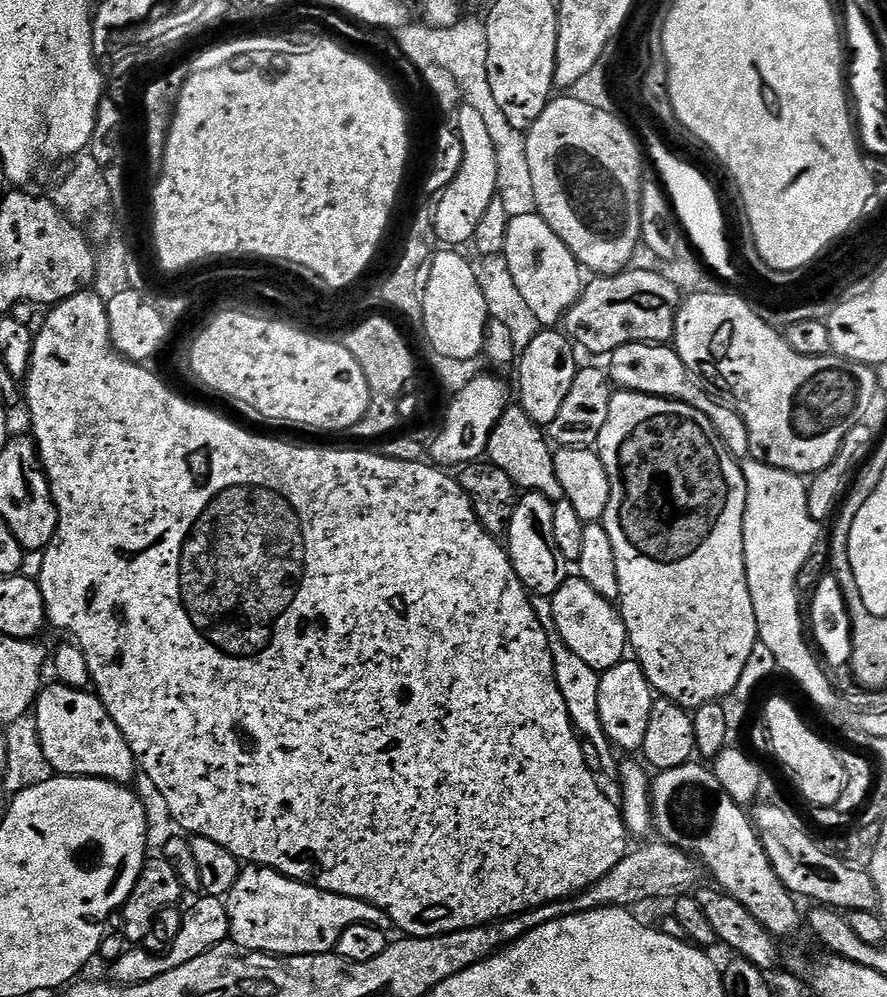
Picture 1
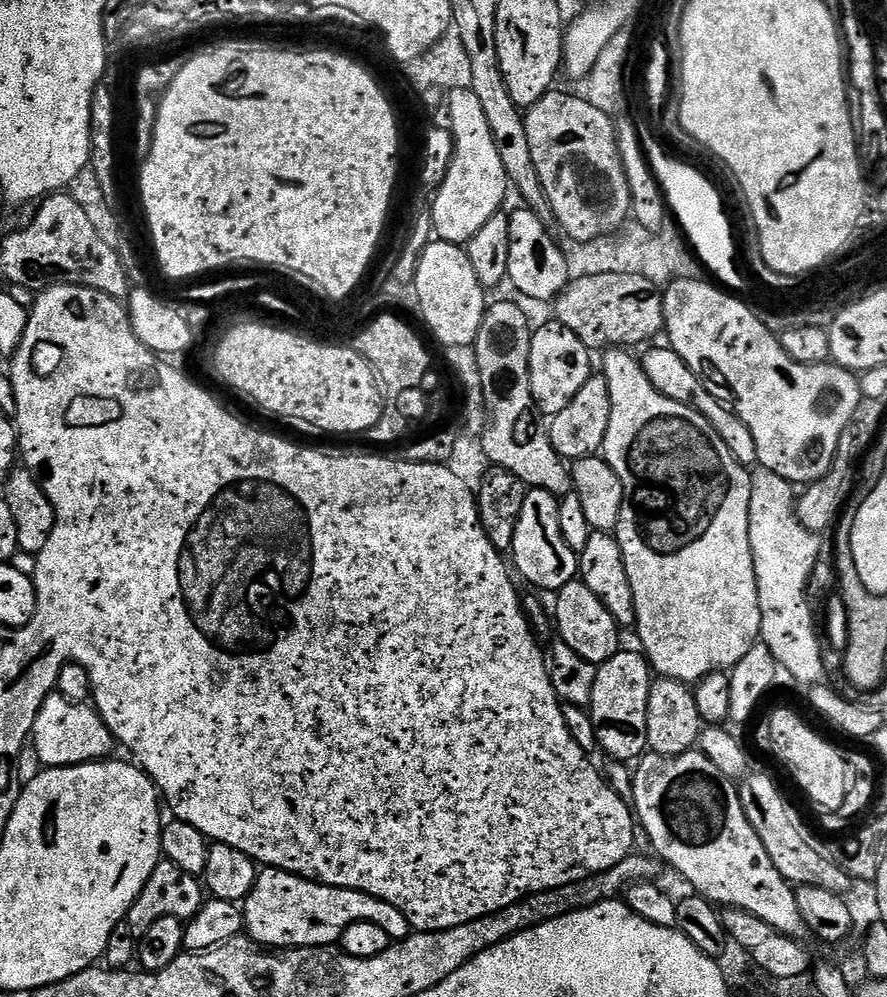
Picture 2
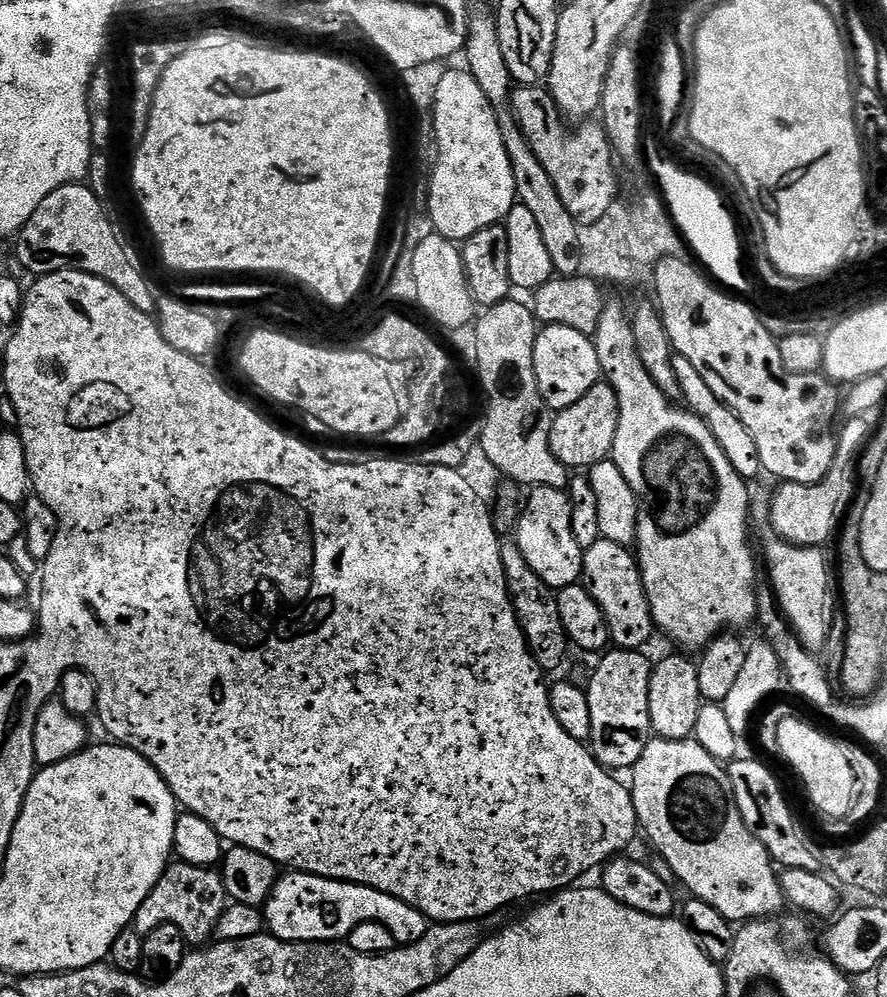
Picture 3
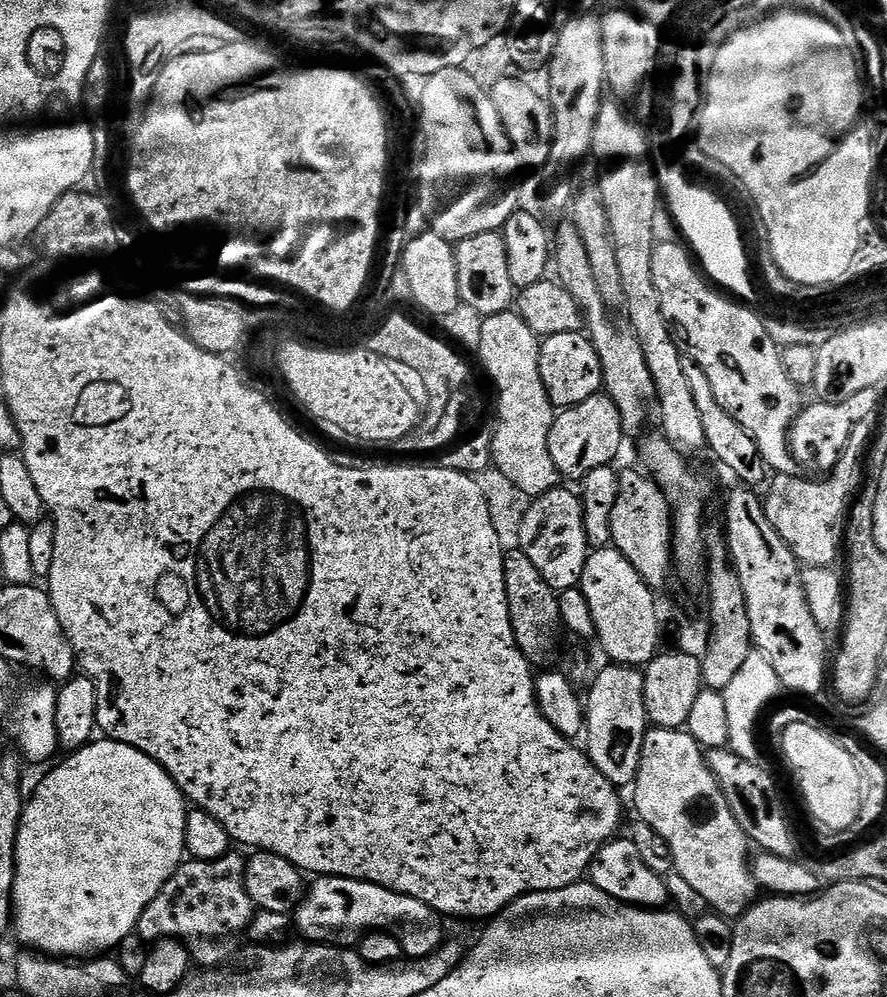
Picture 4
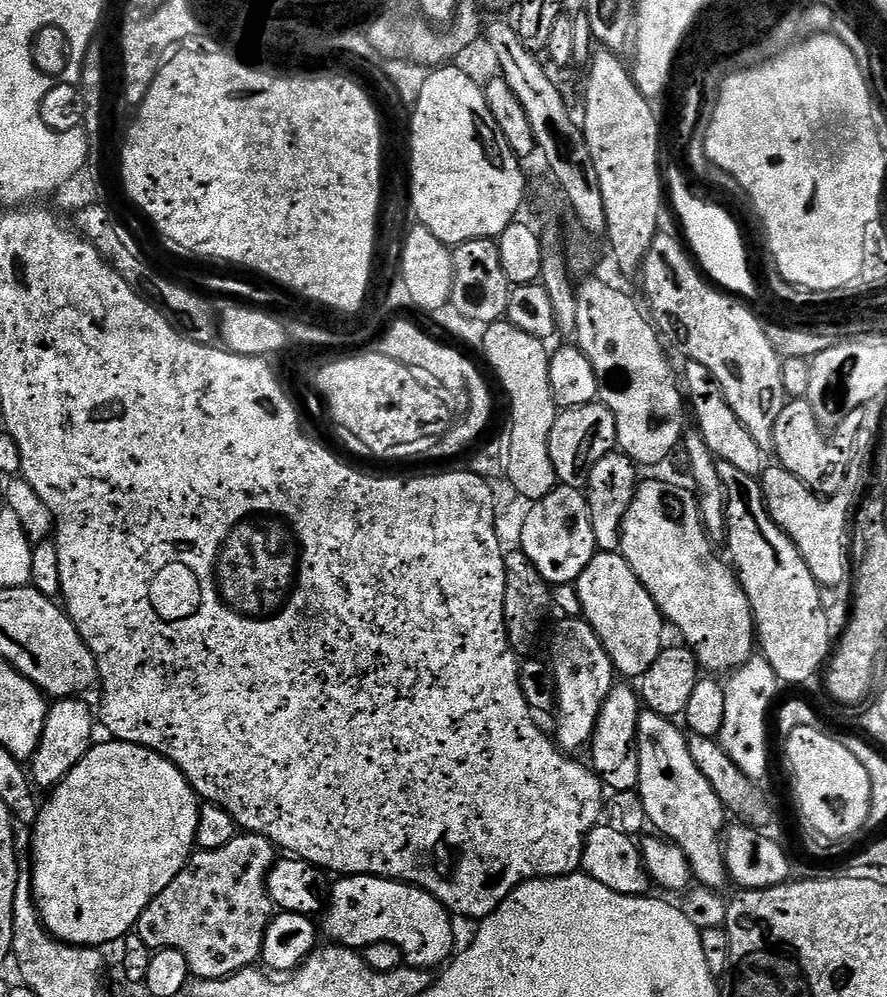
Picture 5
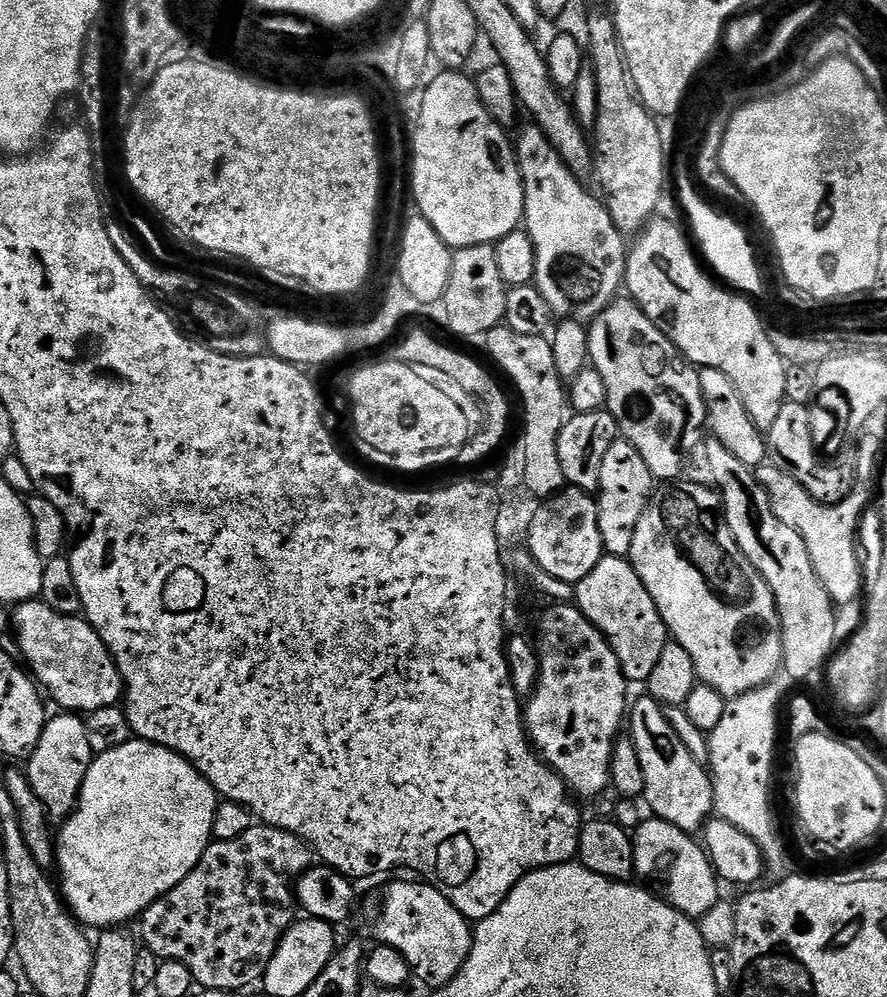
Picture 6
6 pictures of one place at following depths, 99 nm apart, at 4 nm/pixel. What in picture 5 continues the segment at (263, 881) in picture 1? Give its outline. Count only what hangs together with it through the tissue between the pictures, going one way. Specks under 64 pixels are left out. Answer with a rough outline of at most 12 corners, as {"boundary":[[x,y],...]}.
{"boundary":[[380,876],[331,885],[329,941],[390,942],[414,968],[457,951],[453,913],[425,888]]}

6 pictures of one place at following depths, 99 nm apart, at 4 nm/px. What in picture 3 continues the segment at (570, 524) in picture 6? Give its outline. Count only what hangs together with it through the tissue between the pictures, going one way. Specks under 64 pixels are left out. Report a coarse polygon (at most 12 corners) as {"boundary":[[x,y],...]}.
{"boundary":[[531,489],[514,538],[559,590],[581,579],[567,491]]}

